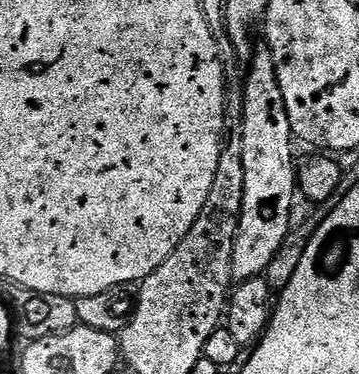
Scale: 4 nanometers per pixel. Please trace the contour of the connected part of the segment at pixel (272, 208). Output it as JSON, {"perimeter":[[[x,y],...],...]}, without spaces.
{"perimeter":[[[265,47],[255,48],[249,58],[250,70],[246,73],[246,86],[240,92],[242,103],[242,161],[240,168],[244,171],[244,191],[242,192],[242,210],[238,216],[238,230],[232,247],[232,263],[230,275],[235,282],[247,281],[253,277],[261,277],[272,259],[280,251],[286,237],[292,233],[290,228],[290,208],[296,197],[296,160],[294,149],[290,146],[292,134],[288,123],[288,111],[284,107],[284,95],[280,91],[280,83],[276,75],[276,67],[272,63],[270,50]]]}

